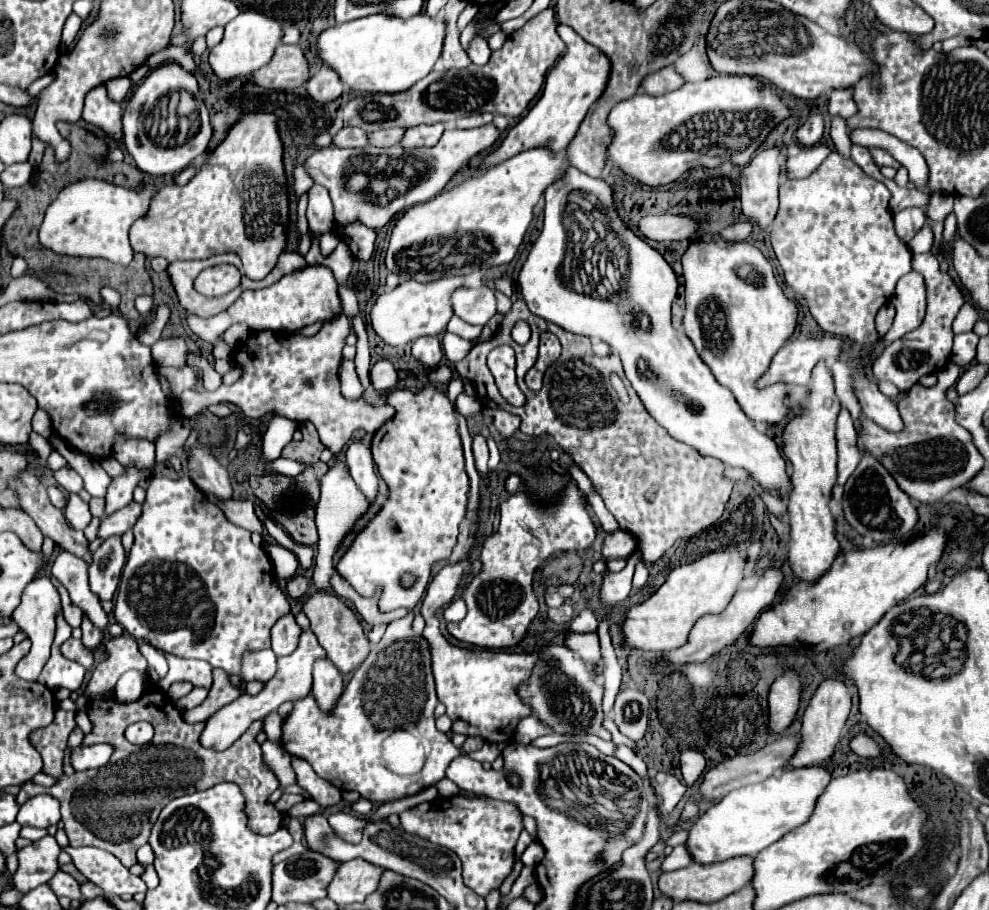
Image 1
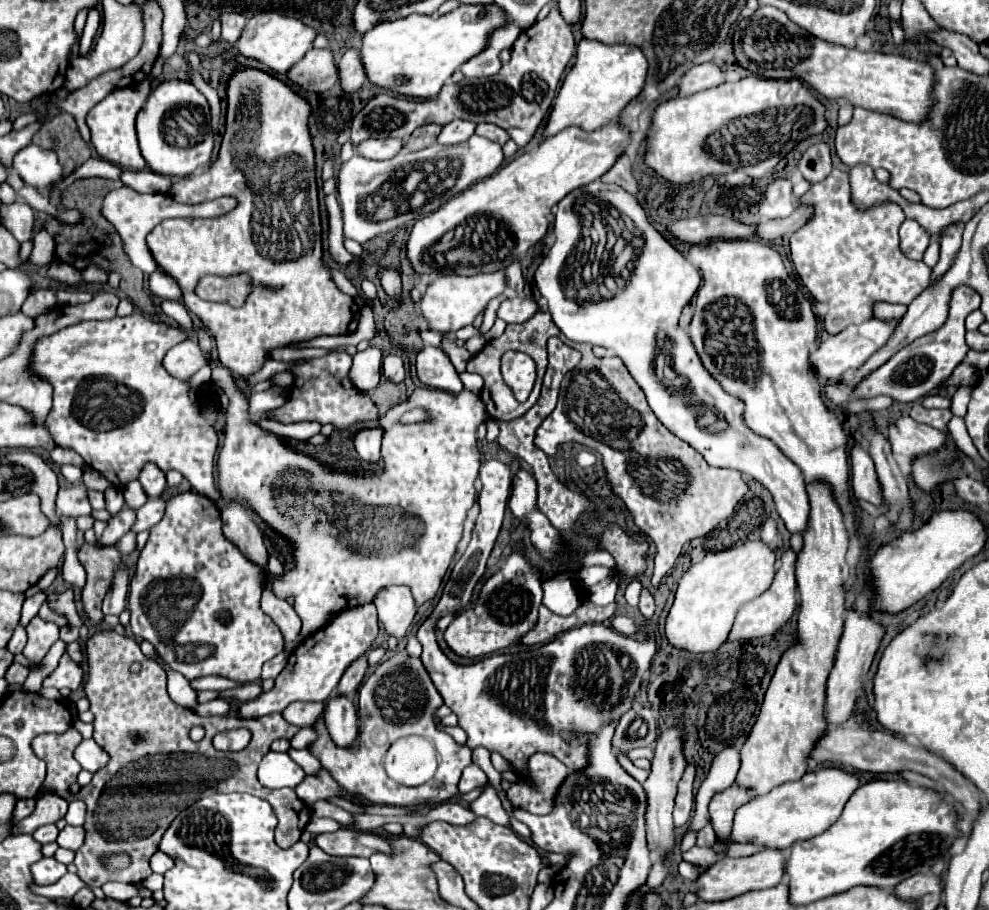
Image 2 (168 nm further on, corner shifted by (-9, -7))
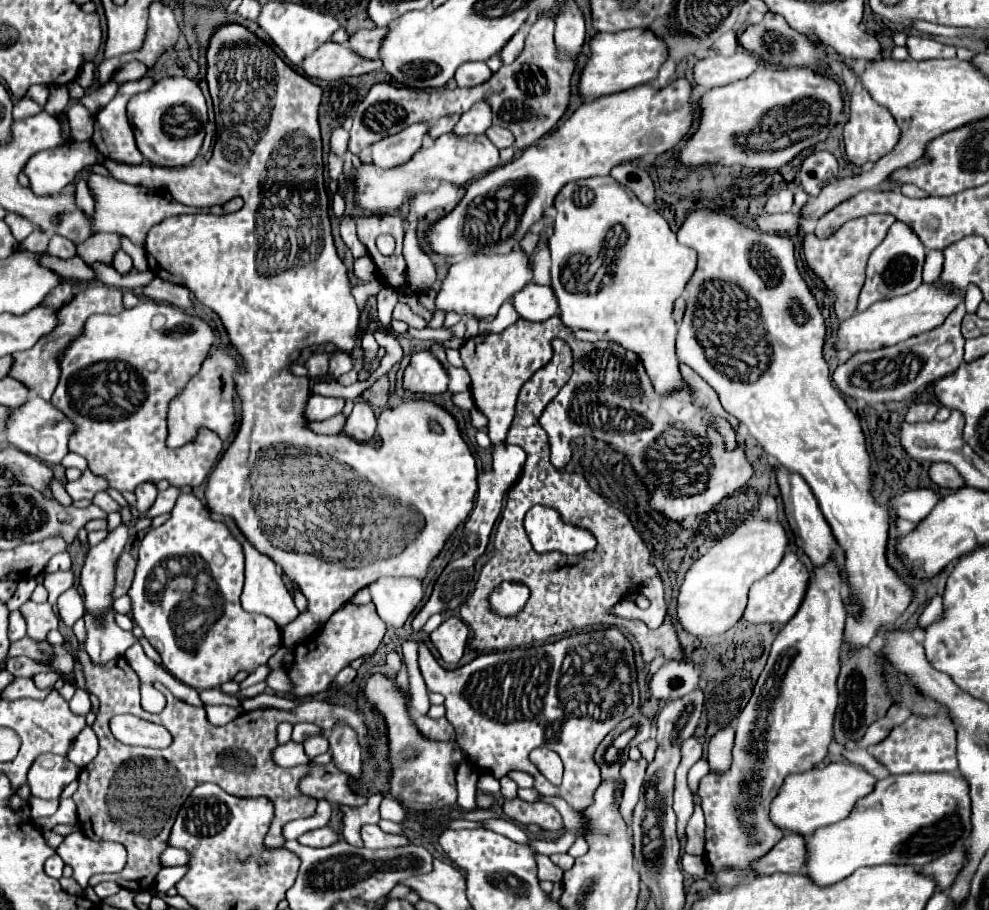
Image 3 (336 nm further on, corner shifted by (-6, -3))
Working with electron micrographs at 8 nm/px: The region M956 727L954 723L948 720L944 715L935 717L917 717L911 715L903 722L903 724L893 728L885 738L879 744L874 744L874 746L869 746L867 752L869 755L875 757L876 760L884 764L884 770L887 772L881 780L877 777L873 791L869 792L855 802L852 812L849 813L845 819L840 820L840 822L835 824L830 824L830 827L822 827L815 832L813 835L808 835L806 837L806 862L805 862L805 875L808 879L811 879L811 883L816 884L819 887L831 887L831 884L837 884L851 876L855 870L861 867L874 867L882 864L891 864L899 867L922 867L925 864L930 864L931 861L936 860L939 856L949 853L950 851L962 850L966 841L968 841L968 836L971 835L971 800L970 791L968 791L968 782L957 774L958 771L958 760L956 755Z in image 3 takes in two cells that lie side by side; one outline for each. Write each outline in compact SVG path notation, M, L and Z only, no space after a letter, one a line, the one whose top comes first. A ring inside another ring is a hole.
M911 715L903 724L893 728L879 744L869 746L867 752L884 764L887 774L910 774L916 772L957 773L956 727L944 715L917 717Z
M916 772L910 774L885 774L887 778L881 780L877 777L873 791L869 792L855 802L852 812L849 813L845 819L835 824L830 824L830 827L822 827L815 832L813 835L806 837L806 862L805 862L805 875L808 879L811 879L811 883L816 884L819 887L831 887L831 884L837 884L851 876L855 870L861 867L874 867L882 864L891 864L899 867L922 867L925 864L930 864L931 861L936 860L939 856L949 853L950 851L962 850L968 836L971 835L971 800L970 791L968 791L968 782L957 773L947 772Z

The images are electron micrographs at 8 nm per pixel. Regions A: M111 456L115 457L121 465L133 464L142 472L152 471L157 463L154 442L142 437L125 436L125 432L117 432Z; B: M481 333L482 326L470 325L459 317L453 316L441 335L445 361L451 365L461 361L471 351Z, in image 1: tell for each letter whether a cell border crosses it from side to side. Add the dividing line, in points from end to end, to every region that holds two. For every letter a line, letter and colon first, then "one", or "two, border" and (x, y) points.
A: one
B: two, border (445, 331), (450, 331), (473, 343)

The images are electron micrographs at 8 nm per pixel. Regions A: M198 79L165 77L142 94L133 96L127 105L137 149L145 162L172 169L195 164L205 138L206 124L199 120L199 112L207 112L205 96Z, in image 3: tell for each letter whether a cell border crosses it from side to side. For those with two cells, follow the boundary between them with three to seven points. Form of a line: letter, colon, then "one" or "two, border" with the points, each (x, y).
A: one

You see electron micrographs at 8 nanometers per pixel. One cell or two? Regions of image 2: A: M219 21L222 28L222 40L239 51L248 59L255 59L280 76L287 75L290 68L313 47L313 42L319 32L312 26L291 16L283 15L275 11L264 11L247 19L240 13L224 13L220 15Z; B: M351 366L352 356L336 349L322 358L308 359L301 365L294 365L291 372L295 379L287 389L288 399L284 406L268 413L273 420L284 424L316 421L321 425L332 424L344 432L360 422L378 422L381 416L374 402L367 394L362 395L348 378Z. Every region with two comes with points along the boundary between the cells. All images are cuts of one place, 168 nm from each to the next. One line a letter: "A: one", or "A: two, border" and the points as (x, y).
A: two, border (247, 19), (236, 40), (235, 46)
B: one

